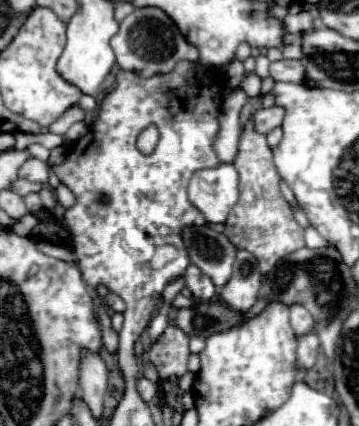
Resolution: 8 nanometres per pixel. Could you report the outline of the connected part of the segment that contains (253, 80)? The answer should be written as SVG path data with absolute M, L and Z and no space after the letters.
M251 72L251 74L243 76L243 80L241 80L241 84L237 88L225 88L225 90L227 92L243 90L249 98L257 98L257 96L261 96L261 78L255 72Z

